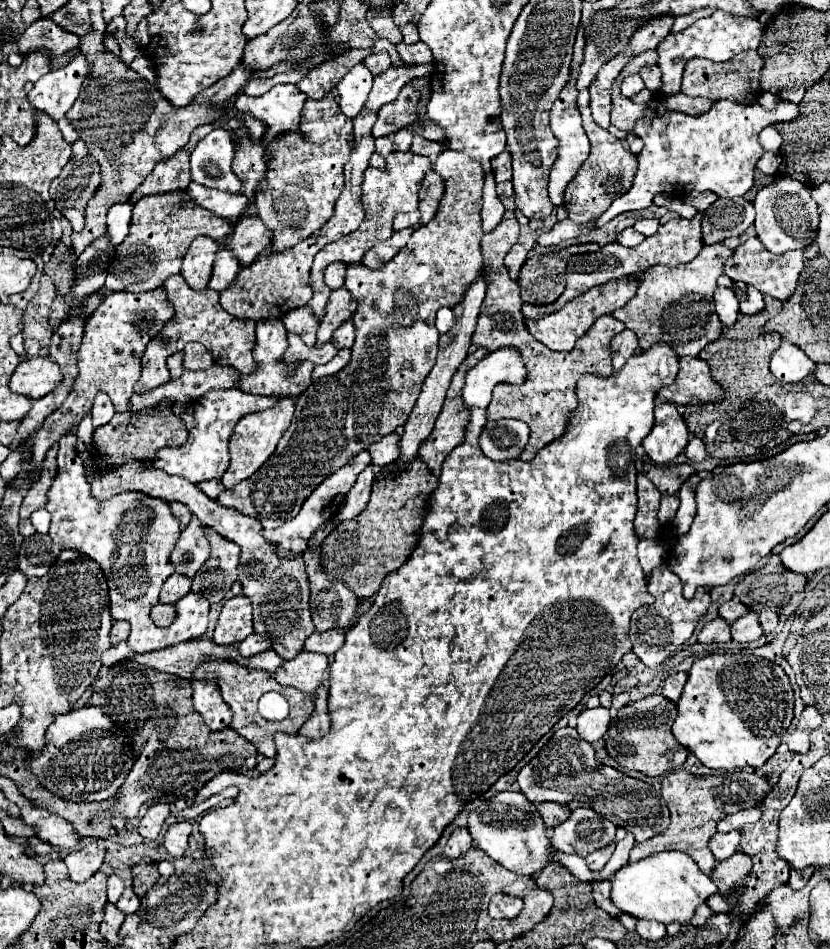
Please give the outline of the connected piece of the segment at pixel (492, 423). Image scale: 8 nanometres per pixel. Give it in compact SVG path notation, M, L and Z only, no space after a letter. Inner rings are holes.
M488 420L480 434L480 448L490 460L512 460L520 456L528 434L528 426L520 420Z

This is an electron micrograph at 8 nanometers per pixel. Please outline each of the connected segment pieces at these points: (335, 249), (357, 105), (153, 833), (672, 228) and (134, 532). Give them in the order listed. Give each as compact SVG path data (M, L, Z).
M392 152L386 158L386 168L374 168L368 166L364 172L364 180L362 180L362 208L364 208L364 220L360 224L358 230L342 236L342 240L330 242L326 244L314 258L314 266L312 266L312 274L310 274L310 282L312 284L320 284L320 288L314 288L314 300L310 300L306 306L318 316L324 316L324 308L326 308L326 298L330 294L330 290L326 290L326 284L322 280L322 272L328 264L332 262L342 262L342 264L354 264L360 262L364 252L370 250L372 246L384 242L386 238L392 236L394 228L392 222L398 214L406 214L406 212L414 212L418 208L418 190L420 190L420 182L424 178L424 174L432 170L432 162L426 160L426 156L414 154L414 152Z
M352 66L348 70L348 74L342 78L342 82L336 86L338 94L340 94L340 108L346 116L356 116L362 108L362 104L366 102L366 96L370 94L372 88L372 72L364 66Z
M154 804L148 808L148 812L144 814L144 818L140 820L140 826L138 826L138 832L142 838L148 838L148 840L156 840L156 836L160 834L160 828L164 824L164 820L168 818L170 814L170 806L168 804Z
M696 214L692 220L686 218L676 218L676 220L668 220L666 224L662 224L658 228L658 232L654 236L648 236L640 246L628 248L618 244L618 242L610 242L606 246L602 246L596 252L590 254L576 254L570 256L568 266L566 266L566 290L562 292L562 296L554 302L554 304L524 304L522 312L526 318L538 320L544 318L546 314L552 314L556 310L560 310L566 302L574 300L576 296L584 294L586 290L606 284L610 280L628 276L628 274L642 274L644 270L648 270L654 264L662 264L662 266L678 266L678 264L686 264L690 260L694 260L702 248L702 236L700 236L700 220L702 214Z
M76 426L58 442L58 472L48 492L46 510L52 514L50 538L64 548L90 556L102 568L112 594L116 594L110 596L112 618L130 622L132 630L126 642L134 652L162 650L184 640L200 638L206 632L210 602L198 594L186 594L176 602L176 618L170 626L158 628L150 620L150 608L158 602L164 580L174 572L170 552L180 538L180 524L170 514L168 502L144 496L142 492L124 492L104 502L94 500L86 480L84 460L76 450Z

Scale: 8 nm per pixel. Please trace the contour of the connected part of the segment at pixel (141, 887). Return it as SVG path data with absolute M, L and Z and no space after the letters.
M140 860L134 868L132 868L132 878L134 878L134 892L142 898L148 890L150 890L150 886L154 886L156 884L156 880L158 880L158 870L156 870L156 862L152 862L152 860Z

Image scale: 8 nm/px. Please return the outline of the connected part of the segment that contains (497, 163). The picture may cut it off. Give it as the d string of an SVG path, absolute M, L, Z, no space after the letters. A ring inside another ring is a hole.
M502 152L492 160L492 170L496 182L506 182L512 178L512 162L510 162L510 152Z

